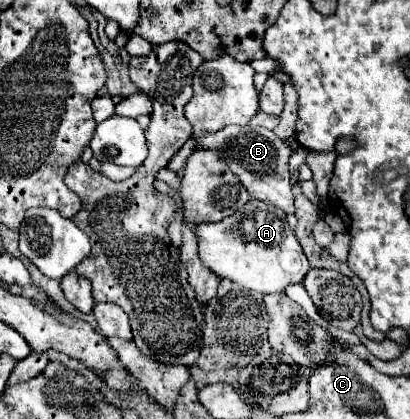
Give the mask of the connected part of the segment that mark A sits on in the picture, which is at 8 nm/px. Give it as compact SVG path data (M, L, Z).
M255 199L249 201L239 213L233 213L231 217L225 217L223 221L195 225L195 235L197 235L197 243L199 243L199 259L203 261L203 265L207 265L207 269L215 271L217 277L221 277L221 279L229 277L233 283L241 285L243 289L251 289L251 291L257 291L263 295L265 293L283 293L287 285L303 281L303 277L311 269L297 237L293 235L293 229L289 227L289 223L285 219L285 213L263 201L255 201Z

